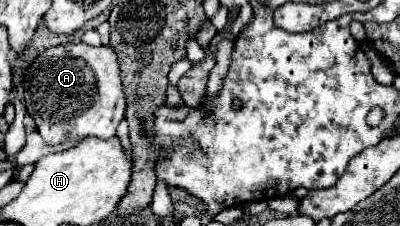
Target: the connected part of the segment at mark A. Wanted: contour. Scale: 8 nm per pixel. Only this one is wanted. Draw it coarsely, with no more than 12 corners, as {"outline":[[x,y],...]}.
{"outline":[[64,43],[24,73],[48,145],[110,139],[124,117],[110,45]]}

